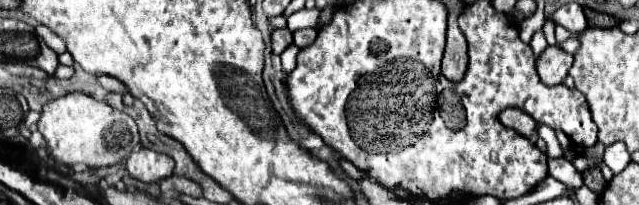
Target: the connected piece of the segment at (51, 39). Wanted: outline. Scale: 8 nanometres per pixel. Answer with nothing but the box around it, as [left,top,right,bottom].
[36,25,66,55]

